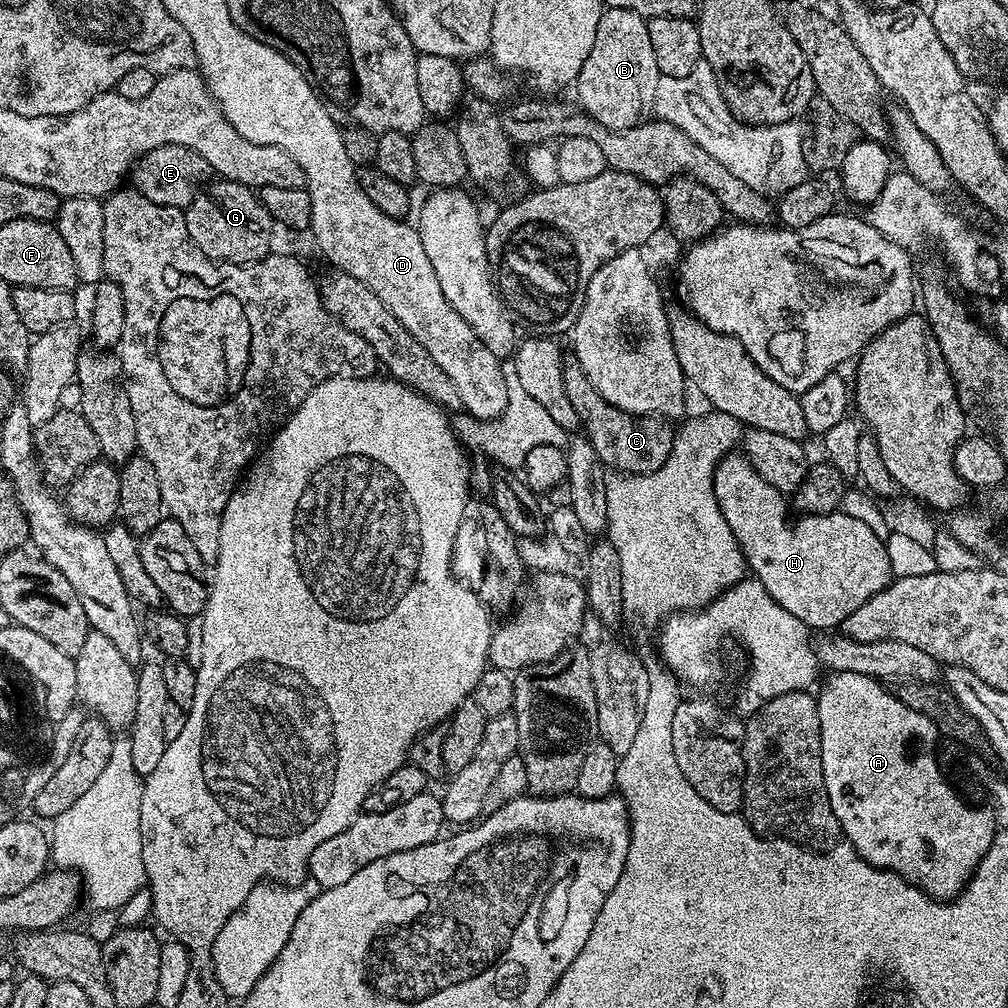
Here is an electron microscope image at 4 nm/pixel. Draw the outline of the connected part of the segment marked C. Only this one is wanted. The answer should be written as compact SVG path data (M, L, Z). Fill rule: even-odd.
M574 362L564 365L564 388L566 398L574 406L579 427L594 446L601 464L620 474L643 474L658 471L666 458L670 458L674 428L668 425L671 423L667 419L659 415L632 416L629 412L618 410L618 406L606 402L606 398L590 386L586 374L582 374Z

